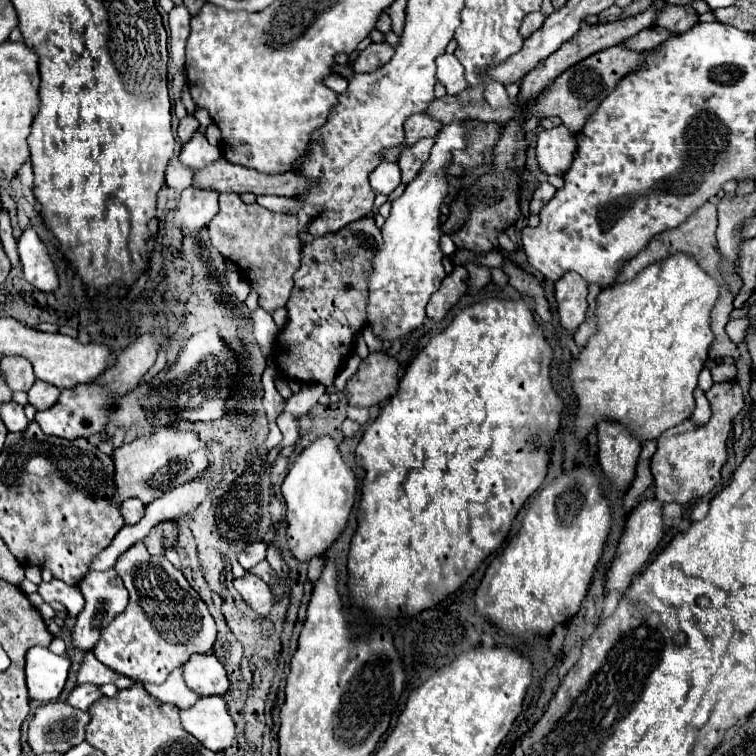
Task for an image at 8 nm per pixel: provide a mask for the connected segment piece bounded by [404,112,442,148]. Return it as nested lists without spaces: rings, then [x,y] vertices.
[[[414,114],[406,120],[406,126],[404,126],[404,146],[410,148],[412,144],[416,144],[420,138],[424,136],[434,136],[434,132],[438,132],[442,124],[434,124],[434,120],[430,120],[430,116],[422,116],[420,114]]]

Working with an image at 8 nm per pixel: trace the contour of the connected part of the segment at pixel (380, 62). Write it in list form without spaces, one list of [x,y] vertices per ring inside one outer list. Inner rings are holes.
[[[388,42],[370,44],[366,50],[360,52],[360,56],[354,62],[354,68],[356,72],[374,72],[376,68],[384,66],[392,56],[394,56],[394,48]]]

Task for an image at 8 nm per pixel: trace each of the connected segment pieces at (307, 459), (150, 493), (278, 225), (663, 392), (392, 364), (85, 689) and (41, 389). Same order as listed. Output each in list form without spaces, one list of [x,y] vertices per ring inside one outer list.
[[[318,436],[296,456],[282,482],[282,496],[288,508],[288,546],[298,560],[324,554],[326,548],[334,544],[348,522],[356,490],[358,476],[344,462],[334,438]]]
[[[160,428],[158,432],[154,432],[154,436],[140,436],[134,442],[122,444],[122,448],[114,450],[112,454],[118,484],[114,500],[124,502],[128,498],[140,498],[144,504],[150,504],[168,490],[172,490],[176,482],[184,484],[204,472],[208,468],[208,454],[208,444],[190,428]]]
[[[220,194],[220,212],[208,224],[212,246],[230,262],[238,266],[246,282],[258,292],[258,304],[266,312],[286,306],[294,272],[300,268],[302,240],[298,234],[298,218],[290,214],[276,214],[260,204],[244,204],[238,194]]]
[[[676,252],[676,254],[670,254],[668,258],[660,260],[660,262],[654,262],[650,264],[650,268],[644,268],[634,280],[628,280],[626,284],[616,284],[616,286],[610,286],[606,290],[602,290],[598,294],[598,308],[594,310],[594,316],[598,316],[598,332],[594,336],[590,336],[590,344],[586,344],[586,348],[582,350],[582,354],[578,358],[574,358],[570,362],[570,380],[572,380],[572,388],[574,388],[574,394],[578,398],[578,422],[576,422],[576,436],[580,440],[586,440],[590,430],[596,428],[596,424],[604,418],[614,418],[618,422],[624,422],[628,424],[636,436],[644,442],[644,440],[650,440],[650,438],[658,438],[664,430],[684,422],[692,408],[694,408],[694,388],[698,386],[698,376],[700,376],[700,370],[704,368],[704,362],[708,360],[708,350],[710,350],[710,344],[714,342],[714,332],[712,332],[712,326],[710,326],[710,312],[714,308],[714,304],[718,302],[720,298],[720,280],[714,278],[712,274],[708,274],[696,260],[696,256],[690,256],[686,252]]]
[[[372,352],[346,384],[348,402],[354,406],[380,404],[398,392],[398,360],[388,352]]]
[[[82,684],[82,686],[76,686],[76,690],[72,690],[66,702],[70,702],[80,710],[88,710],[90,704],[94,704],[98,698],[102,698],[102,692],[96,684]]]
[[[36,380],[34,386],[28,390],[28,400],[38,410],[48,410],[50,406],[54,406],[58,396],[60,396],[60,390],[54,388],[52,384],[46,384],[44,380]]]

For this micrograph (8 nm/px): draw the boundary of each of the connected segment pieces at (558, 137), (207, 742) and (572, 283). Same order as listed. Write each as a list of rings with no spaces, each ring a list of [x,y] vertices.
[[[566,126],[542,130],[536,142],[536,160],[544,174],[562,176],[570,170],[576,154],[576,134]]]
[[[206,696],[194,708],[180,710],[180,720],[212,752],[222,752],[236,740],[236,724],[222,696]]]
[[[566,272],[554,286],[560,322],[568,332],[576,332],[578,324],[582,324],[588,314],[588,284],[582,276],[576,276],[576,272]]]

